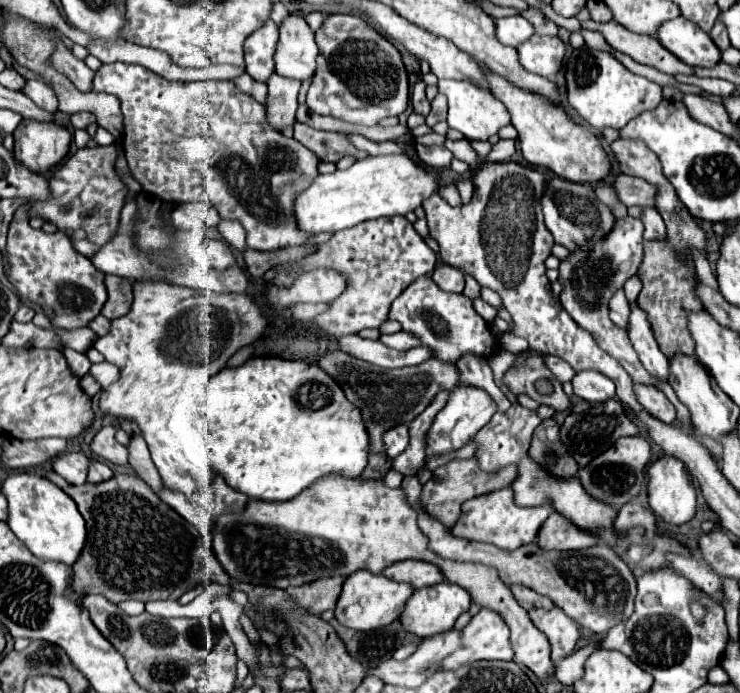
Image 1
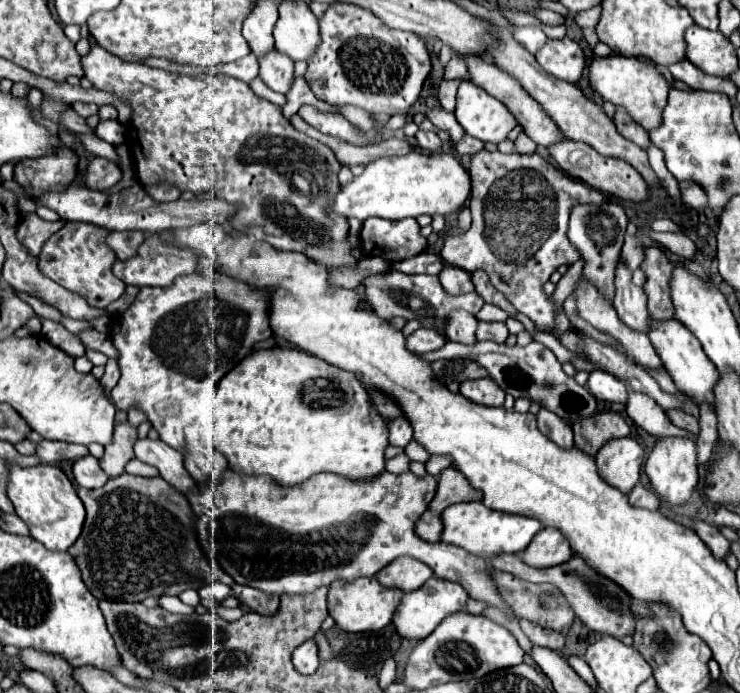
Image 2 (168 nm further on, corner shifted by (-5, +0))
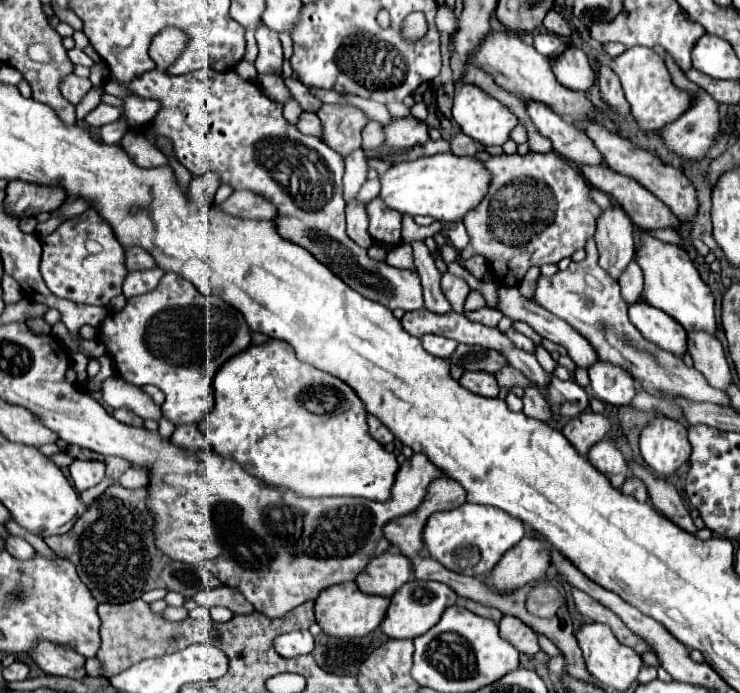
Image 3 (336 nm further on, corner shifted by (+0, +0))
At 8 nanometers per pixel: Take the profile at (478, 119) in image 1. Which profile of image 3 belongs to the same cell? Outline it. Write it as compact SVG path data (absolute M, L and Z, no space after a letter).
M462 84L456 88L452 116L466 136L474 138L476 142L480 142L484 146L502 146L508 140L510 130L518 124L514 114L502 102L498 102L496 98L492 98L490 94L486 94L484 90L480 90L474 84Z

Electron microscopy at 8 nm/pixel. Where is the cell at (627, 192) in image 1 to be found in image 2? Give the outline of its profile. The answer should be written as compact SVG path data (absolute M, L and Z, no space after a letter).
M685 182L681 184L681 194L685 206L707 208L707 194L703 194L703 186L695 186L695 182Z

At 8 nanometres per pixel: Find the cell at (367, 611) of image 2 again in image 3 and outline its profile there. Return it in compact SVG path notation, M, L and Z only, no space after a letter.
M344 582L322 590L322 594L316 598L314 612L316 612L316 622L322 626L326 634L336 638L356 638L356 636L366 636L376 626L380 626L388 606L390 606L390 598L364 594L356 586L356 582Z

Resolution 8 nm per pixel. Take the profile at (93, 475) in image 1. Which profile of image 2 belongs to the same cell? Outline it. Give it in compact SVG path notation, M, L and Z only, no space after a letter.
M119 422L115 426L113 444L105 446L105 456L99 460L101 468L111 476L123 474L125 464L133 458L133 444L137 442L137 426L131 426L129 422Z

